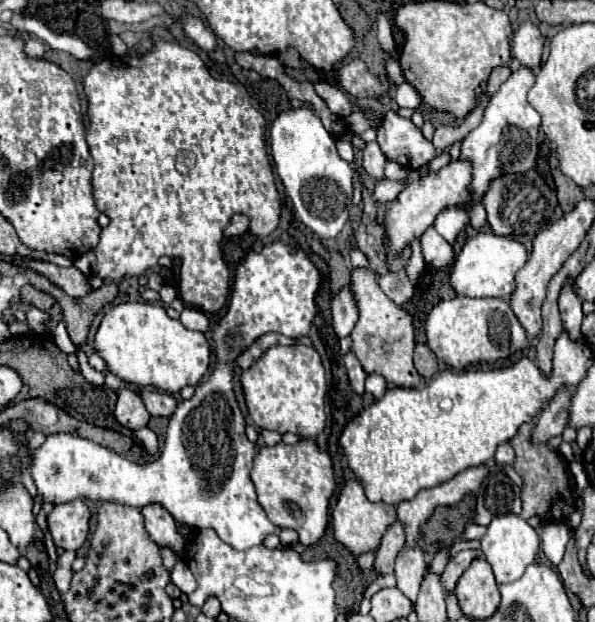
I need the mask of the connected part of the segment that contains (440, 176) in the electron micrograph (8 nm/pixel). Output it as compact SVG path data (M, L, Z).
M453 160L439 172L429 172L427 176L413 180L407 184L407 188L391 202L387 214L385 214L385 228L387 228L387 252L399 252L405 244L411 244L413 238L419 238L437 218L437 214L449 206L463 206L469 212L469 224L473 228L483 228L487 224L485 220L485 208L473 200L471 192L471 162L469 160Z

